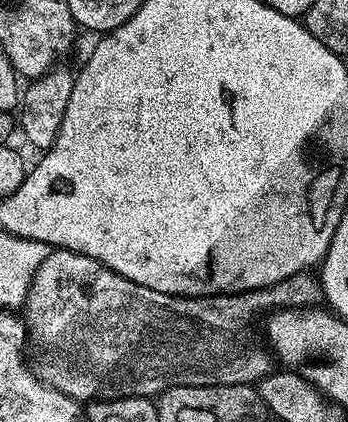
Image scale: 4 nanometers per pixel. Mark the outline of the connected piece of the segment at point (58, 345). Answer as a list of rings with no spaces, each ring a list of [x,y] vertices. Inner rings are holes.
[[[54,249],[41,263],[34,278],[31,279],[31,285],[27,291],[24,304],[24,312],[26,311],[26,317],[24,316],[24,341],[29,346],[28,361],[32,366],[34,376],[38,380],[79,403],[93,403],[99,399],[113,399],[115,397],[148,397],[154,399],[165,389],[171,389],[177,385],[254,385],[261,381],[263,377],[269,377],[272,372],[272,366],[270,366],[271,354],[269,352],[266,354],[258,345],[250,345],[250,328],[253,327],[254,320],[261,313],[267,312],[266,314],[269,314],[271,311],[282,311],[287,307],[317,306],[314,304],[317,303],[318,297],[320,301],[320,281],[317,276],[310,276],[314,275],[309,272],[297,273],[295,277],[289,277],[286,281],[269,285],[267,289],[251,289],[249,293],[232,293],[221,297],[173,297],[167,293],[154,291],[152,287],[132,283],[132,279],[112,271],[106,265],[101,265],[99,261],[88,255],[80,255],[67,249]]]

